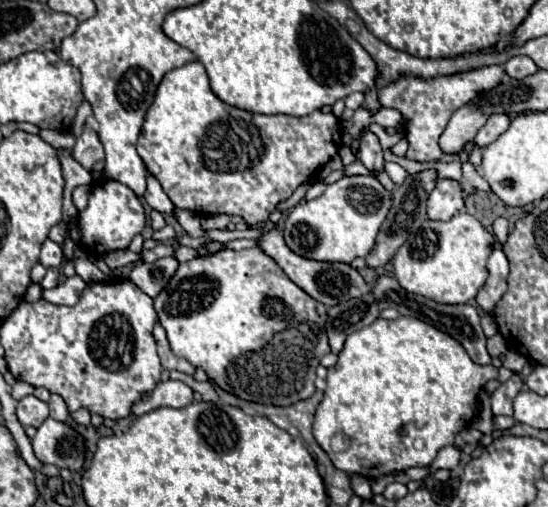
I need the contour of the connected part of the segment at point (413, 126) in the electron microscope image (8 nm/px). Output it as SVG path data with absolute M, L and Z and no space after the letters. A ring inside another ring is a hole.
M491 65L491 67L481 67L473 69L467 73L451 75L451 77L435 77L435 79L417 79L417 77L401 77L397 83L383 87L379 91L379 101L383 107L393 107L403 113L407 119L405 125L405 135L409 139L409 151L407 157L415 161L425 161L425 163L435 163L435 161L451 161L453 155L445 155L439 149L439 135L443 133L445 125L449 123L451 115L469 103L475 95L481 91L489 91L501 83L505 75L505 69L501 65Z

